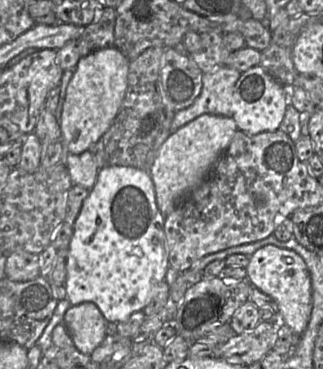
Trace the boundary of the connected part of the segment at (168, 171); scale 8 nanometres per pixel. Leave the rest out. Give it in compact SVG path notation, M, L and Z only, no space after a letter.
M203 114L173 132L161 145L150 168L150 176L154 183L158 208L164 216L204 183L237 130L232 117Z

